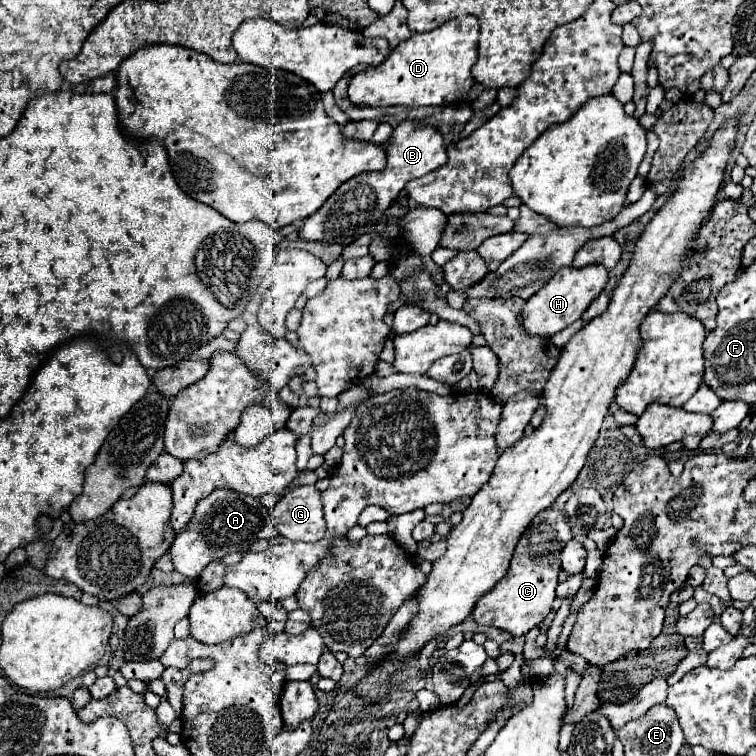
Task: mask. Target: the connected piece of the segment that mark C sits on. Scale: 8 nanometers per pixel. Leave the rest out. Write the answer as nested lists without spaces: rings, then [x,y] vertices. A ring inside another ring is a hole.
[[[547,508],[539,512],[527,530],[523,532],[511,566],[507,574],[497,582],[497,586],[479,600],[479,604],[473,610],[473,618],[477,624],[483,626],[495,626],[501,630],[511,632],[513,636],[523,636],[531,628],[539,626],[543,618],[551,612],[551,604],[555,600],[555,588],[557,588],[557,576],[561,572],[561,562],[559,554],[563,546],[573,538],[573,532],[567,528],[567,516],[561,510]],[[557,526],[563,526],[561,530]]]

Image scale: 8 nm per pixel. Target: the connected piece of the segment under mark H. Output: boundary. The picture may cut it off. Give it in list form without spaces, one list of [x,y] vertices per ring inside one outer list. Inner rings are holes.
[[[569,266],[569,268],[559,270],[559,274],[555,274],[523,306],[521,322],[523,322],[523,328],[527,330],[527,334],[549,338],[549,336],[561,332],[563,328],[567,328],[569,324],[573,324],[575,320],[579,320],[583,316],[583,312],[589,308],[589,304],[603,292],[603,288],[607,284],[607,274],[609,272],[603,270],[603,266],[585,266],[579,270]]]

